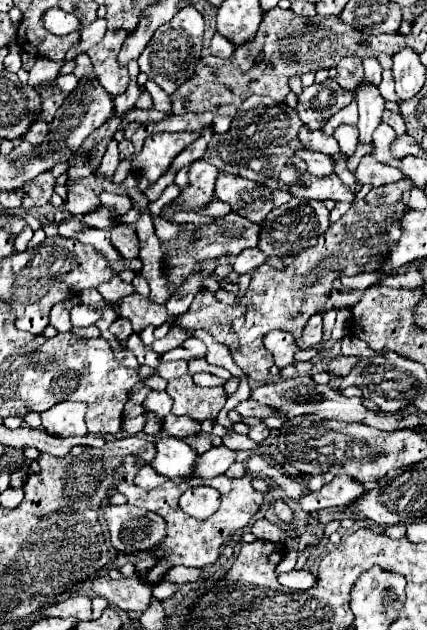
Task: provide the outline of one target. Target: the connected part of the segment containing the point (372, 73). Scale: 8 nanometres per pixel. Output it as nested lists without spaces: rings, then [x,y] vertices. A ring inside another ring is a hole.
[[[364,58],[363,59],[363,67],[364,67],[364,78],[366,78],[366,82],[368,84],[374,84],[374,86],[378,86],[382,80],[382,68],[376,58]]]

